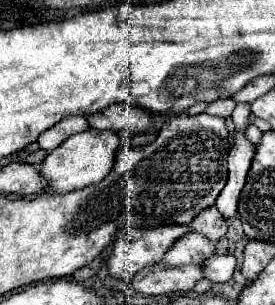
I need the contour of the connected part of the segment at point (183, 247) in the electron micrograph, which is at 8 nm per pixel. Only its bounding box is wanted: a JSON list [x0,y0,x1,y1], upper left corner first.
[158,232,216,266]

